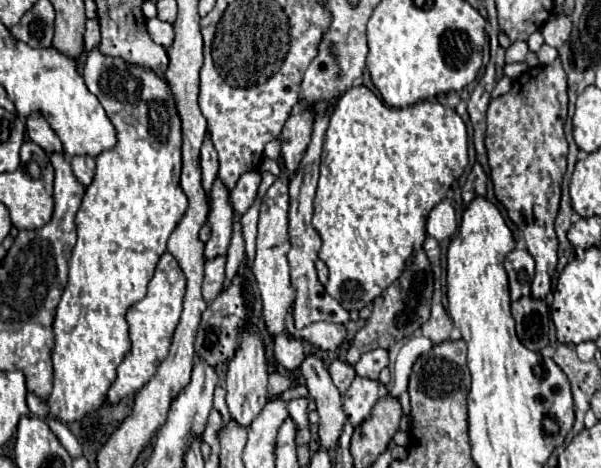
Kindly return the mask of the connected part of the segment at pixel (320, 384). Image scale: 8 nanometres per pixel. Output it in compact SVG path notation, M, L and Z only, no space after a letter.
M315 354L305 358L305 362L301 364L301 374L305 376L309 396L317 404L321 446L333 450L339 444L339 436L347 424L339 390L335 388L327 366L319 358L315 358Z

